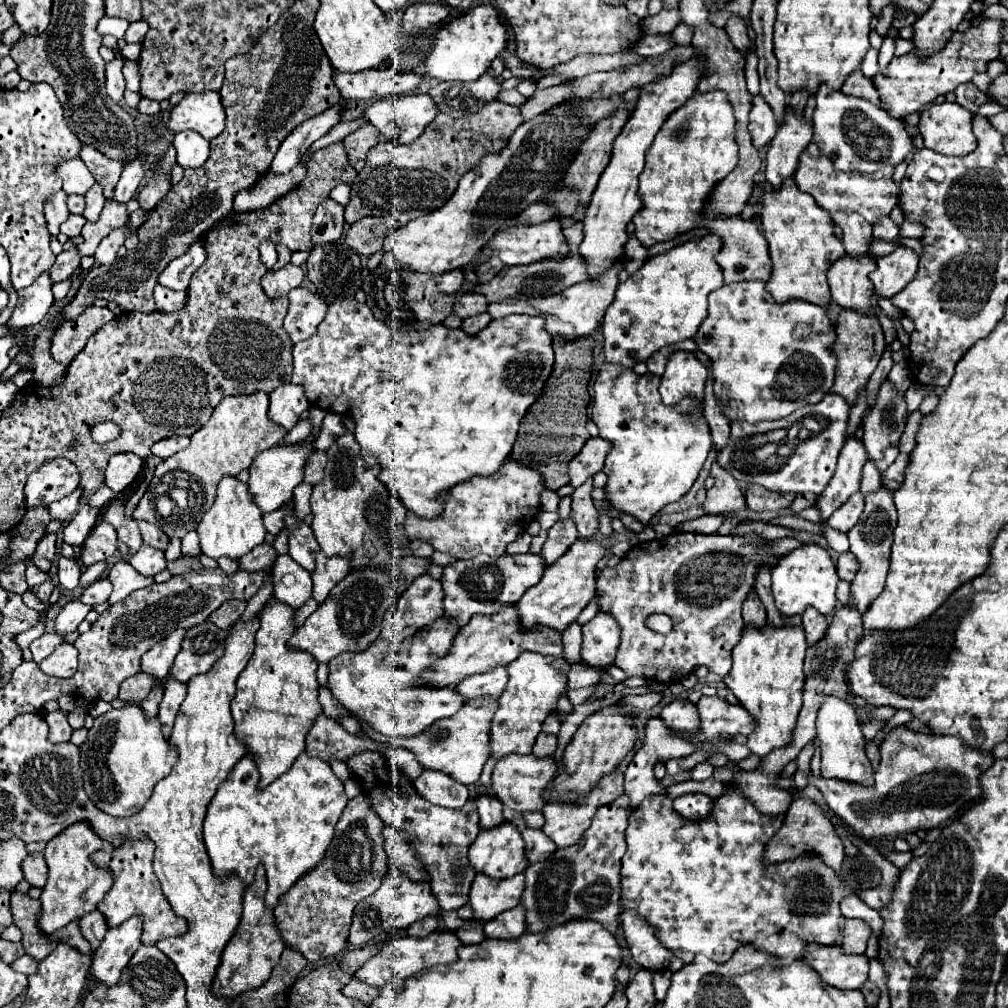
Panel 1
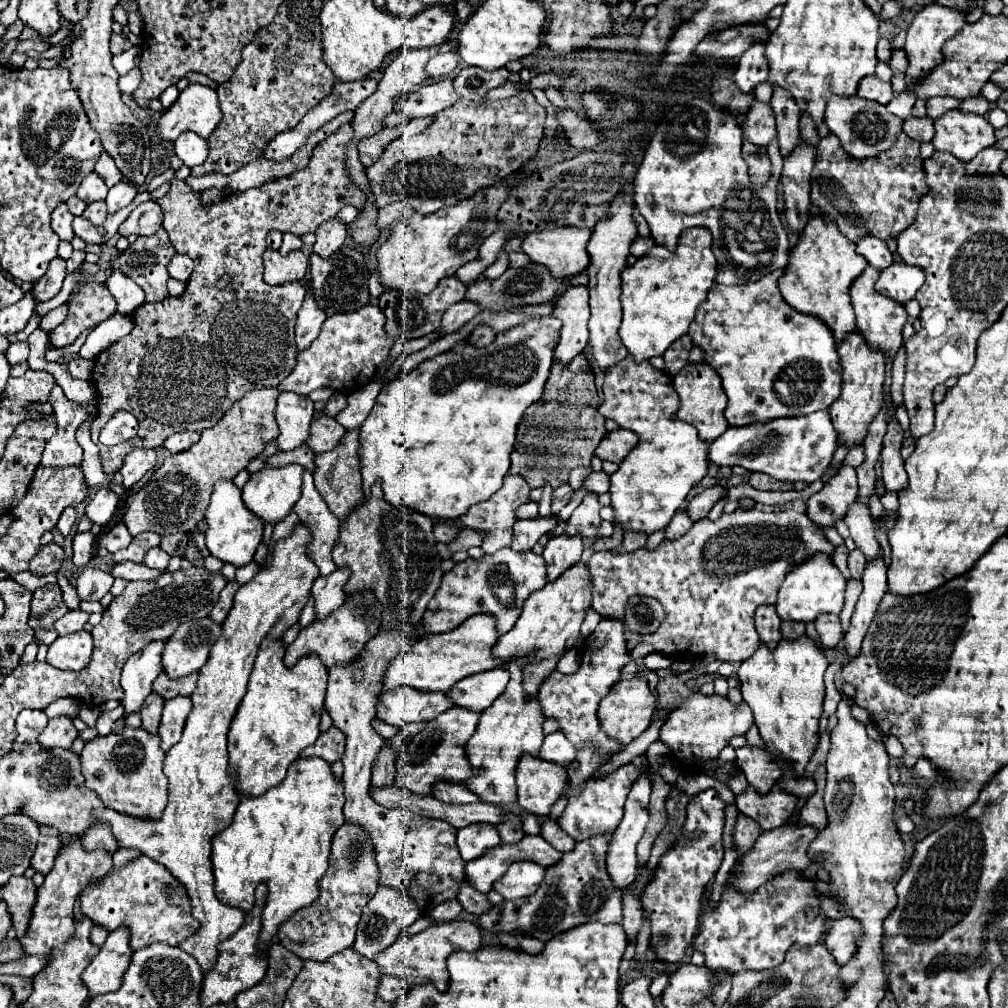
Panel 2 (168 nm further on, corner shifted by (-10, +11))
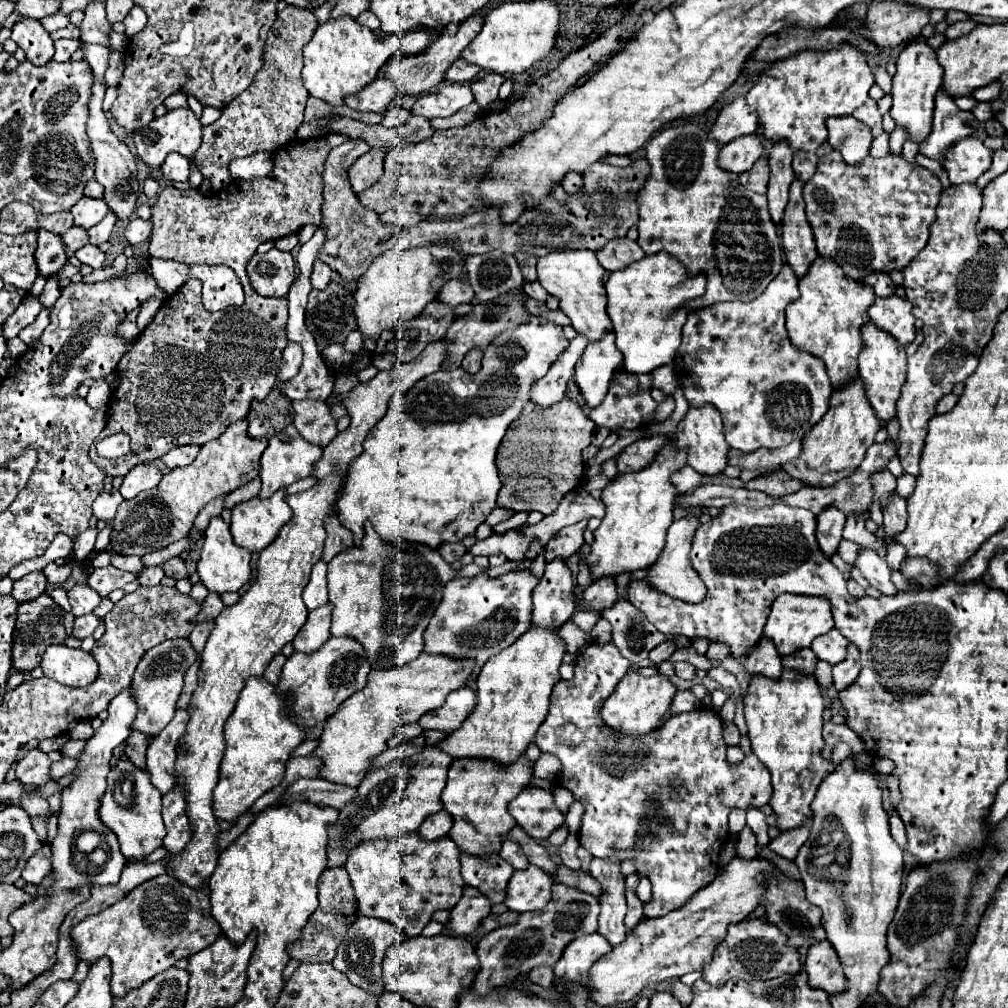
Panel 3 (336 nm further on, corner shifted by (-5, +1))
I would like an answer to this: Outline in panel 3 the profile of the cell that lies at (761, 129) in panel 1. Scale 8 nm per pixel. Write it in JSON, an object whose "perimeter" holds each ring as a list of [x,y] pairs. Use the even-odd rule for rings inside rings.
{"perimeter":[[[756,133],[740,135],[732,143],[720,149],[720,167],[726,167],[732,173],[742,173],[752,169],[752,165],[764,155],[764,147]]]}

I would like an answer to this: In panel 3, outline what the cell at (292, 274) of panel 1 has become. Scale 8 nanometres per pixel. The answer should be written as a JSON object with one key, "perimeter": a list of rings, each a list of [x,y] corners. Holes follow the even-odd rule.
{"perimeter":[[[278,249],[256,253],[248,263],[248,277],[254,291],[262,297],[286,297],[296,279],[294,259],[290,253]]]}

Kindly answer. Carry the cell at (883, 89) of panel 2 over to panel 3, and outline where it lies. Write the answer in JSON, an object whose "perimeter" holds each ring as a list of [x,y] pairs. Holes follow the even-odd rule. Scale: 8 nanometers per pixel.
{"perimeter":[[[868,97],[868,101],[864,105],[860,105],[852,115],[856,119],[860,119],[862,123],[866,123],[872,129],[874,137],[878,137],[884,131],[882,129],[882,115],[878,113],[878,105],[876,105],[876,101],[872,97]]]}

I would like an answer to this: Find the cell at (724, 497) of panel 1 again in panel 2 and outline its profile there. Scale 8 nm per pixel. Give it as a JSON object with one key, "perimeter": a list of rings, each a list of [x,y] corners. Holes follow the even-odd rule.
{"perimeter":[[[715,485],[715,487],[705,489],[703,493],[695,495],[695,497],[689,501],[687,509],[685,509],[687,517],[689,517],[693,523],[695,523],[695,521],[705,519],[705,517],[707,517],[707,513],[711,511],[711,507],[721,499],[721,493],[723,493],[723,491],[725,491],[725,487]]]}

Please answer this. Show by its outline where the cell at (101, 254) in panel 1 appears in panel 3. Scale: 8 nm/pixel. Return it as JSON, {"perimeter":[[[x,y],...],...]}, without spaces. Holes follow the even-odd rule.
{"perimeter":[[[140,217],[130,219],[124,229],[124,237],[128,239],[130,245],[144,243],[150,237],[150,233],[152,233],[152,223],[148,219],[140,219]]]}

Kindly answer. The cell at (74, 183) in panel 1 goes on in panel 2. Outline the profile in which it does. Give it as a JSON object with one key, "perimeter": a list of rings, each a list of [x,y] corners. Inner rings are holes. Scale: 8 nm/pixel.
{"perimeter":[[[91,173],[89,177],[83,179],[83,183],[79,185],[77,197],[85,203],[93,203],[93,201],[103,201],[107,197],[107,185],[103,183],[103,179],[97,173]]]}

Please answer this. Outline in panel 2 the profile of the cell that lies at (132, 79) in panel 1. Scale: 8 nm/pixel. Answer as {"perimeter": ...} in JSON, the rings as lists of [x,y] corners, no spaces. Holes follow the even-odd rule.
{"perimeter":[[[135,67],[135,69],[131,69],[129,73],[125,73],[125,75],[121,75],[119,77],[119,89],[121,89],[121,93],[125,93],[125,95],[131,95],[137,87],[139,87],[139,83],[141,83],[141,73],[139,73],[139,69]]]}

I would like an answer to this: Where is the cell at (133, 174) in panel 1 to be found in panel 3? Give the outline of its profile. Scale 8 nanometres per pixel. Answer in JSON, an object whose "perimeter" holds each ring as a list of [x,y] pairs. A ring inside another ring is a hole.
{"perimeter":[[[108,211],[108,215],[98,225],[94,225],[90,229],[90,243],[92,245],[100,245],[100,243],[108,241],[110,239],[110,233],[112,233],[112,229],[116,225],[116,221],[118,221],[118,217],[114,215],[114,211]]]}

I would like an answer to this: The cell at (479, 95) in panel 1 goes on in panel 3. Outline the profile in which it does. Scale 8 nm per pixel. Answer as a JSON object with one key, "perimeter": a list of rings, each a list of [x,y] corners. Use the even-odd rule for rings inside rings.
{"perimeter":[[[490,73],[482,79],[476,79],[470,83],[470,89],[474,93],[474,99],[480,107],[486,107],[488,103],[492,103],[494,99],[498,99],[498,89],[500,85],[504,83],[504,75],[496,75],[496,73]]]}

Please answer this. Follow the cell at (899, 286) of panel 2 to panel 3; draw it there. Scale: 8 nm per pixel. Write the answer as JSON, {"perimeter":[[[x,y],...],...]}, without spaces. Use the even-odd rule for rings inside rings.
{"perimeter":[[[896,293],[882,299],[876,297],[872,307],[868,309],[868,315],[876,325],[884,331],[888,331],[900,345],[906,345],[914,341],[914,315],[912,315],[912,303],[906,297],[898,297]]]}

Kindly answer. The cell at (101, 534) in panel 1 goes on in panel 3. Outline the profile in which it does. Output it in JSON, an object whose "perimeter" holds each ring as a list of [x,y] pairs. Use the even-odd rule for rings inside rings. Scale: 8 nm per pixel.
{"perimeter":[[[110,553],[112,555],[112,561],[110,565],[122,569],[122,571],[136,571],[140,573],[144,569],[144,565],[140,563],[140,557],[136,555],[120,555],[120,553]]]}

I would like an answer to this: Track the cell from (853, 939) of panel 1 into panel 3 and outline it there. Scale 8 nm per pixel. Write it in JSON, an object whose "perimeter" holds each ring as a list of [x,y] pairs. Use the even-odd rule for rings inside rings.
{"perimeter":[[[828,939],[814,943],[808,949],[806,971],[812,987],[824,989],[826,993],[844,991],[844,973],[842,973],[838,955],[834,947],[828,943]]]}

